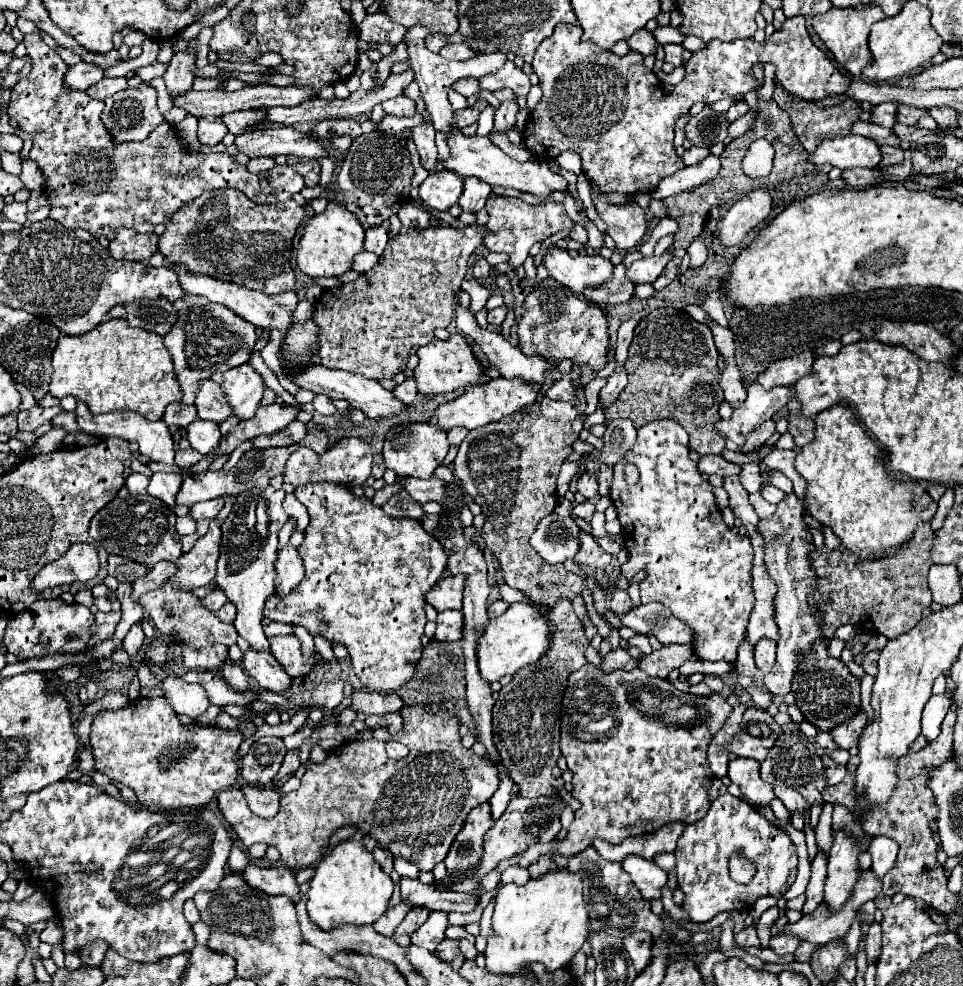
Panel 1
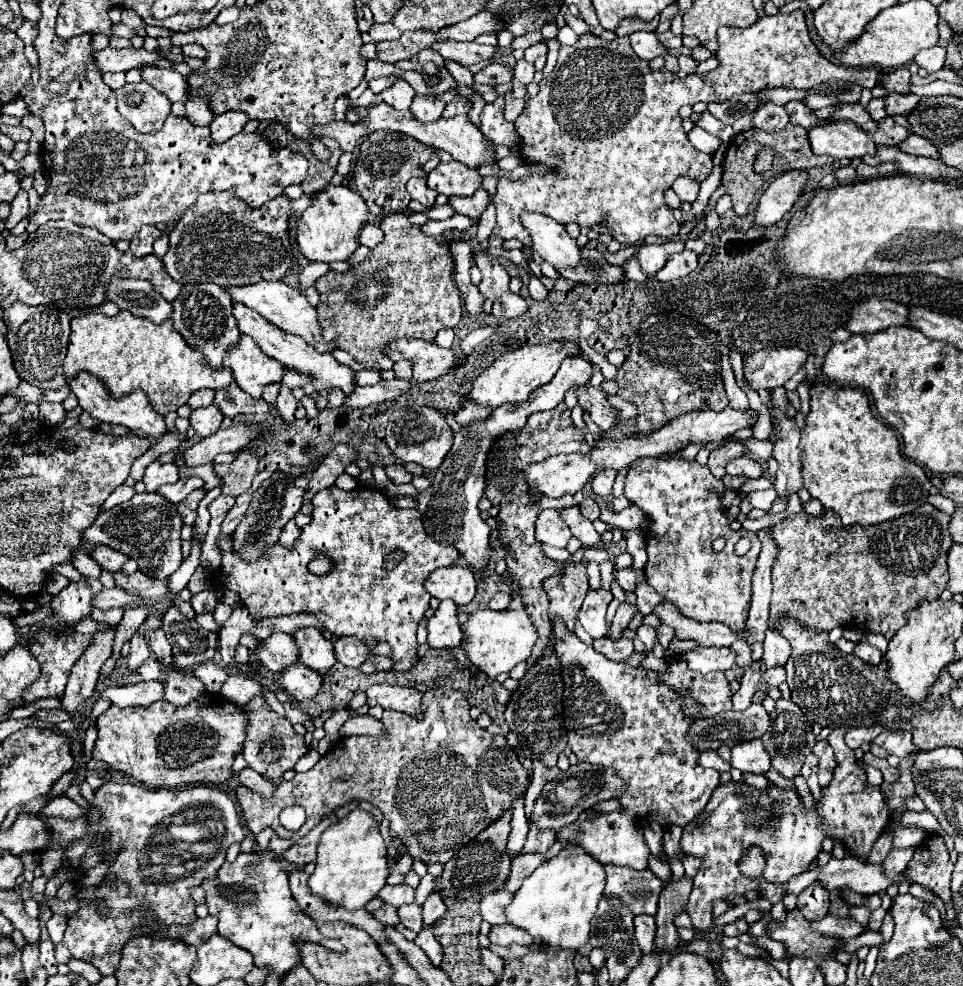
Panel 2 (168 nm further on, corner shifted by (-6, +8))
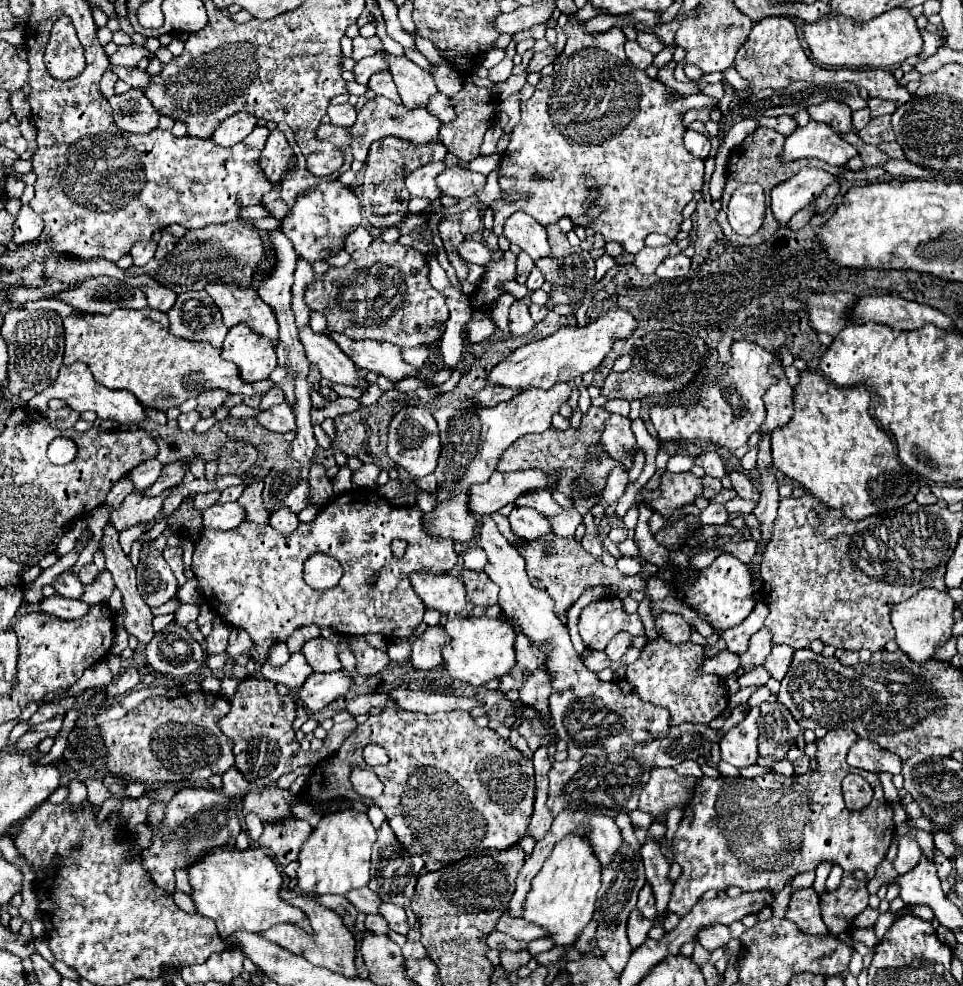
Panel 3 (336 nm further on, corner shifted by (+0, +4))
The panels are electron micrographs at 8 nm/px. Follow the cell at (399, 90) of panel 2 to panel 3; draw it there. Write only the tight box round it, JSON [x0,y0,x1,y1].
[367,70,401,100]

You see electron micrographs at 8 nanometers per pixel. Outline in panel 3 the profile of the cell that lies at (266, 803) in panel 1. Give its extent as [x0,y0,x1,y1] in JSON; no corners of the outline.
[221,766,249,798]

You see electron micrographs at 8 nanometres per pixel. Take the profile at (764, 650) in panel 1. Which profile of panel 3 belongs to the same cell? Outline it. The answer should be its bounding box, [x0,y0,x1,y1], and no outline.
[765,646,793,680]

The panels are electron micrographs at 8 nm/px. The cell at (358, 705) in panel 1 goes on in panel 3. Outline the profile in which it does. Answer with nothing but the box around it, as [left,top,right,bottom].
[389,688,479,714]

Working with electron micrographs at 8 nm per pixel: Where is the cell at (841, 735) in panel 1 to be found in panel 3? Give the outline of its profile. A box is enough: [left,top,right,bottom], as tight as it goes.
[847,740,901,776]

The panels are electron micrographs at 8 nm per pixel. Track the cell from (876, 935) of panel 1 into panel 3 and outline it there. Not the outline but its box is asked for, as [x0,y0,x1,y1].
[853,908,879,928]

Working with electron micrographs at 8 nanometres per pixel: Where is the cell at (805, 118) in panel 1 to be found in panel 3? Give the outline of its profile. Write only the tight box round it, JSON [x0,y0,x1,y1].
[757,116,797,136]

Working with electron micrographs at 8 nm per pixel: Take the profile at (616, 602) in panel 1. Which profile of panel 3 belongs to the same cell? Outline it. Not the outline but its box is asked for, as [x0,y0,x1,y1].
[605,632,631,660]

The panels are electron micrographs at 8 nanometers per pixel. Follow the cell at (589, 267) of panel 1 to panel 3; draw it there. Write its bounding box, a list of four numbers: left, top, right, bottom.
[503,212,549,260]

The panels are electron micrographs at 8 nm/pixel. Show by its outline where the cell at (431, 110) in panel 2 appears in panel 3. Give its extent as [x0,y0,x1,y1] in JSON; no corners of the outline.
[383,54,437,108]

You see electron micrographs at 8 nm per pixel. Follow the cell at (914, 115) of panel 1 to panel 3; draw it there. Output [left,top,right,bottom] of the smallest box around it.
[867,98,897,118]

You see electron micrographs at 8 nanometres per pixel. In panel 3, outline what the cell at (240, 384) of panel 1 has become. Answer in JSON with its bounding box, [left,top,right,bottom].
[221,324,277,382]

